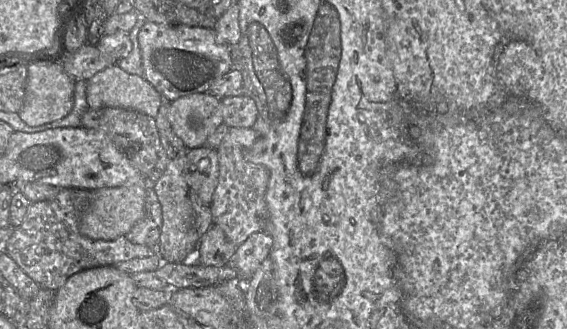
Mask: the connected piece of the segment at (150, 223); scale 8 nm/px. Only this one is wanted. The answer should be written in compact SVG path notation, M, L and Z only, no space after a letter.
M147 187L145 214L127 233L126 238L139 245L157 250L162 231L162 208L155 191Z

